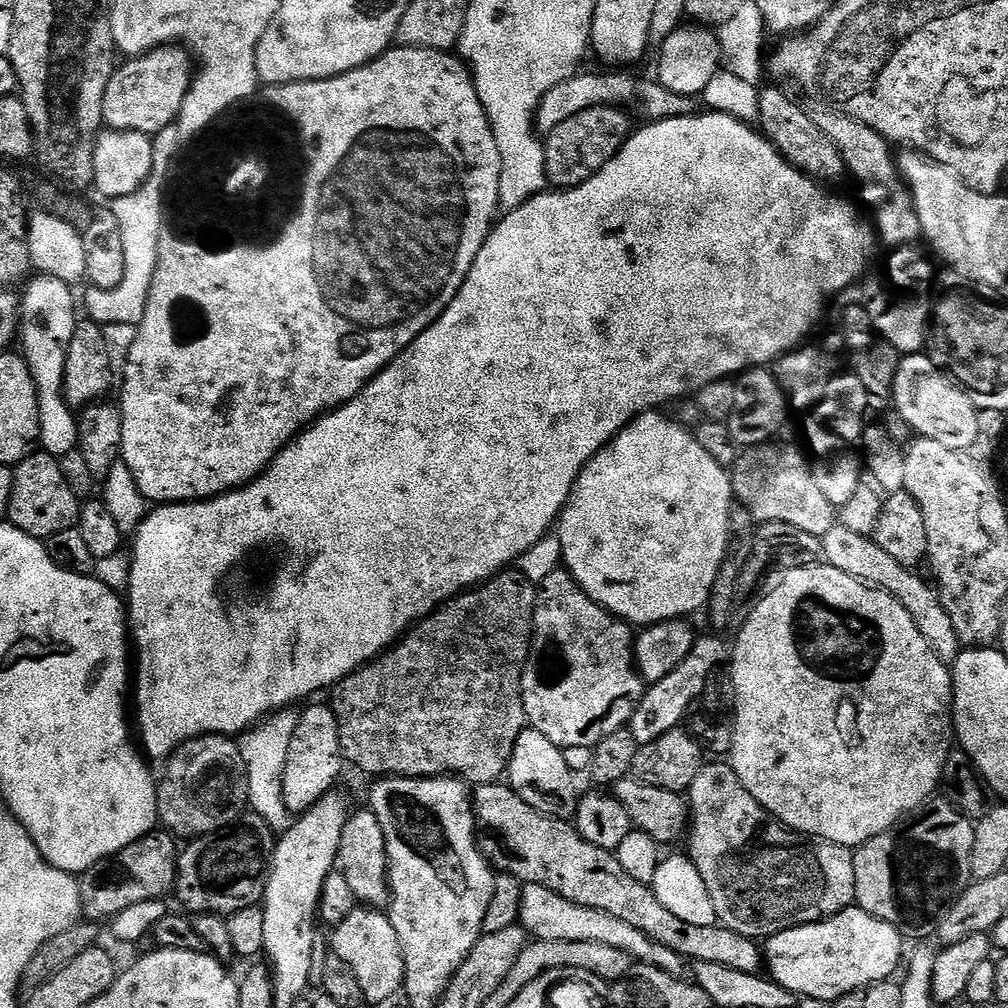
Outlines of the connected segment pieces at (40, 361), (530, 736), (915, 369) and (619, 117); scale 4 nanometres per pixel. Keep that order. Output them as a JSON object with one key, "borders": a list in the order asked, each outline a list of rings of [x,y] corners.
{"borders":[[[[36,274],[23,285],[20,296],[19,335],[24,336],[22,355],[28,363],[30,374],[36,383],[38,394],[38,410],[40,411],[39,447],[48,455],[62,457],[78,448],[78,416],[70,405],[64,401],[64,371],[66,370],[66,354],[70,346],[70,338],[74,338],[74,330],[78,323],[78,300],[72,297],[73,285],[48,275]]],[[[526,726],[518,736],[512,756],[508,759],[507,783],[534,810],[547,816],[568,818],[575,813],[578,792],[572,789],[574,773],[563,758],[562,749],[550,742],[540,731]]],[[[908,354],[899,361],[890,400],[896,403],[893,404],[895,412],[906,418],[917,437],[942,442],[942,446],[950,446],[950,450],[966,452],[982,430],[981,413],[970,394],[959,388],[941,368],[934,366],[927,354]]],[[[601,106],[587,108],[582,114],[574,114],[574,118],[566,118],[553,132],[547,133],[543,141],[544,161],[549,185],[553,189],[576,188],[582,182],[594,178],[614,154],[628,140],[634,131],[634,123],[620,106]]]]}

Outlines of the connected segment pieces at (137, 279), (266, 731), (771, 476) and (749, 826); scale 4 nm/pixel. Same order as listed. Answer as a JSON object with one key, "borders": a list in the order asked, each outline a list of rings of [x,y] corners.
{"borders":[[[[179,127],[163,128],[155,133],[152,141],[152,173],[150,178],[134,194],[120,196],[111,201],[110,211],[118,218],[118,226],[122,230],[122,250],[126,250],[126,274],[122,274],[122,282],[110,290],[89,287],[88,293],[82,296],[82,308],[94,323],[101,326],[108,324],[139,325],[146,314],[146,306],[150,298],[150,290],[154,282],[154,270],[158,266],[158,242],[162,239],[160,223],[165,223],[166,185],[170,179],[172,161],[177,159],[182,148],[182,137]]],[[[292,710],[271,713],[238,740],[248,771],[248,803],[251,811],[261,816],[276,834],[283,834],[290,827],[290,813],[282,798],[282,770],[286,770],[286,754],[290,754],[290,738],[294,738],[296,717],[297,713]]],[[[780,443],[759,444],[753,448],[745,448],[737,455],[735,462],[730,465],[732,494],[735,503],[750,510],[753,520],[760,524],[786,522],[790,526],[798,526],[798,530],[806,530],[806,534],[823,537],[832,529],[828,524],[828,507],[832,504],[823,496],[818,481],[814,479],[809,457],[799,447],[796,449],[792,444]]],[[[705,763],[701,767],[700,773],[694,778],[692,785],[688,787],[686,800],[690,805],[690,827],[686,832],[686,840],[688,836],[686,855],[688,859],[694,862],[694,866],[698,866],[698,874],[702,874],[702,882],[706,882],[706,890],[710,890],[710,902],[714,902],[716,919],[725,928],[734,930],[743,936],[767,938],[787,928],[797,928],[800,924],[817,924],[820,920],[826,920],[829,916],[836,915],[844,908],[853,907],[856,898],[854,866],[852,865],[853,853],[840,844],[832,844],[828,840],[819,840],[816,836],[805,836],[804,833],[795,832],[792,828],[785,828],[783,824],[773,820],[768,815],[768,811],[750,794],[750,790],[746,790],[746,786],[742,786],[742,782],[732,770],[731,763]]]]}

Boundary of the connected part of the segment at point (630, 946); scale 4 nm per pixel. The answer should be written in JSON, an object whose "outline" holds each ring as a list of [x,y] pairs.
{"outline":[[[524,884],[521,887],[518,924],[537,940],[598,942],[622,950],[627,956],[631,956],[633,961],[653,964],[673,974],[683,973],[685,961],[678,954],[674,954],[674,950],[654,942],[649,936],[642,934],[642,930],[634,930],[634,926],[622,922],[622,918],[614,918],[614,914],[606,914],[606,910],[594,910],[590,906],[578,906],[574,902],[566,902],[562,894],[546,890],[546,886]]]}

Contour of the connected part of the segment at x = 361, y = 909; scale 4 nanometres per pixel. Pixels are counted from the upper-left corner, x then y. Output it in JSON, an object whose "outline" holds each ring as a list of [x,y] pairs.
{"outline":[[[358,906],[341,924],[335,925],[330,933],[330,948],[358,978],[365,1001],[370,1005],[384,1004],[395,992],[404,987],[404,959],[398,934],[390,918],[372,906]]]}

